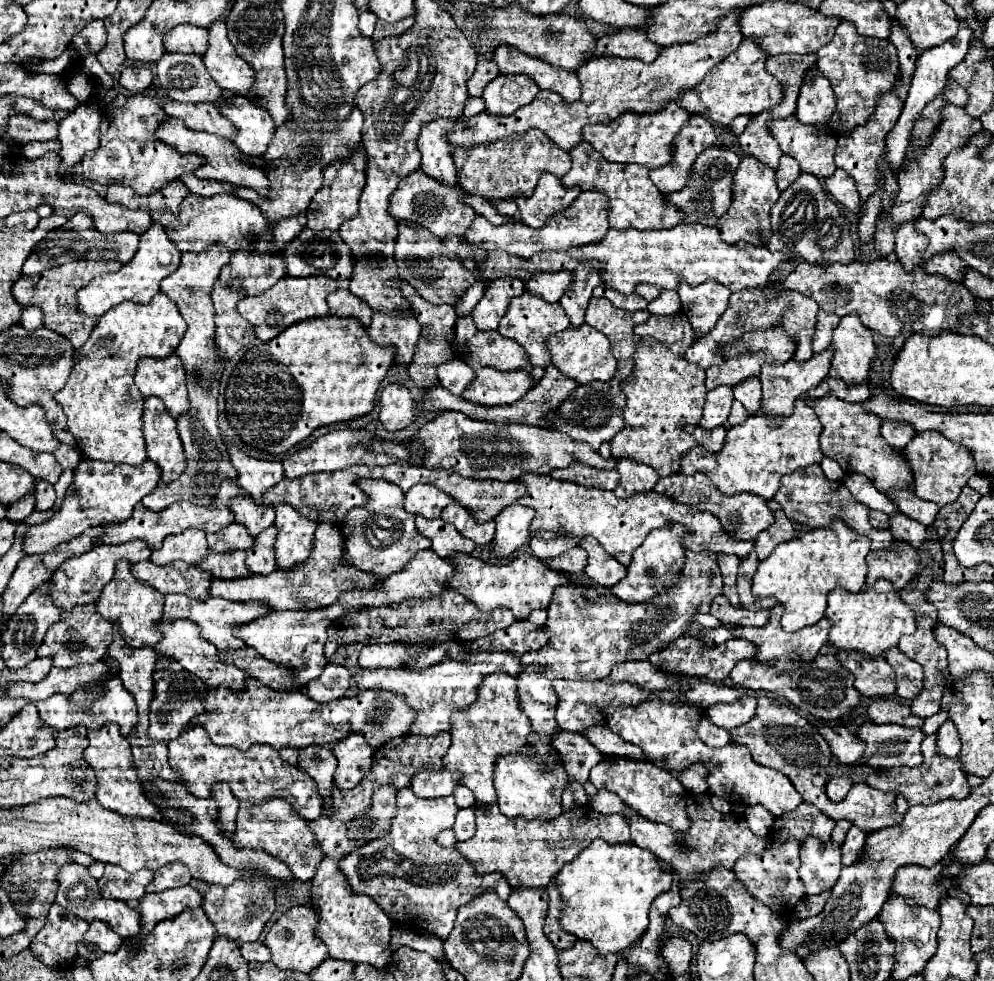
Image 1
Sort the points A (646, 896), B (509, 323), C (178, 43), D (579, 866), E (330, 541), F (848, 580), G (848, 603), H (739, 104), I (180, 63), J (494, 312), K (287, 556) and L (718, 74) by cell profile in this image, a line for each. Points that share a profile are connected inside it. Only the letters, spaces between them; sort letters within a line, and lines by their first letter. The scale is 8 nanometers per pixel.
A D
B
C
E
F
G
H L
I
J
K

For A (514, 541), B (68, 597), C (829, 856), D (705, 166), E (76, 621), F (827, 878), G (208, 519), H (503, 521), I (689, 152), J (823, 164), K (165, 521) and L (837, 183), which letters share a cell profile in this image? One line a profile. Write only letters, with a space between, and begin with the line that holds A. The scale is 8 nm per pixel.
A H
B
C F
D
E
G K
I
J
L

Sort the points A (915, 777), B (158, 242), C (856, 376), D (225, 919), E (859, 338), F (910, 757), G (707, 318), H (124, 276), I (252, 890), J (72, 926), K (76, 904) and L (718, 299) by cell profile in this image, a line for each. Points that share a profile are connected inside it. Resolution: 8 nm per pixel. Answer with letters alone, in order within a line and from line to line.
A
B H
C E
D I
F
G L
J
K

